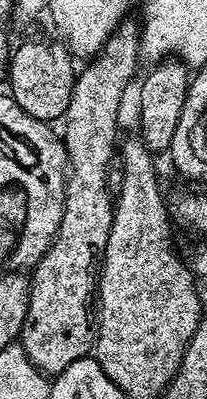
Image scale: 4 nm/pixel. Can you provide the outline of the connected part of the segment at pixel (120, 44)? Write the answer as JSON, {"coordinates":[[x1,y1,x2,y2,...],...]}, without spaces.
{"coordinates":[[133,19,121,22,101,52,86,64,89,66,76,74,70,105,63,116,67,158,63,219,49,250,32,270,29,306,19,338,29,362,46,375,62,373,71,367,71,363,88,358,97,339,95,314,99,309,99,270,115,204,108,189,107,161,119,141,116,115,120,93,139,73,141,31,142,26,138,22,136,25]]}

